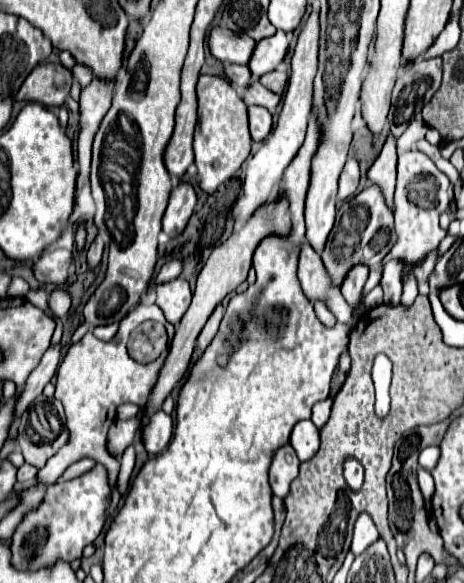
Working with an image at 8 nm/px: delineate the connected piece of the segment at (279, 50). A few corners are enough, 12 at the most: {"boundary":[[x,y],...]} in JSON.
{"boundary":[[285,32],[257,42],[249,70],[255,78],[283,62],[289,40]]}

